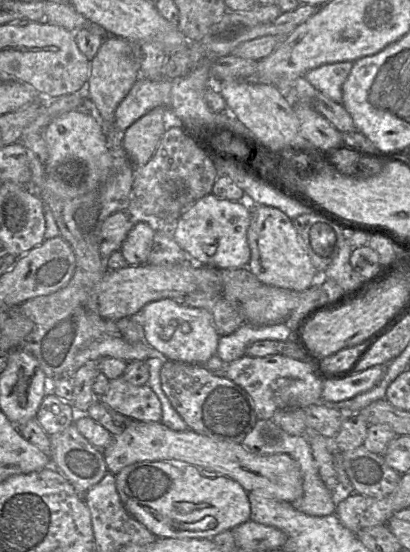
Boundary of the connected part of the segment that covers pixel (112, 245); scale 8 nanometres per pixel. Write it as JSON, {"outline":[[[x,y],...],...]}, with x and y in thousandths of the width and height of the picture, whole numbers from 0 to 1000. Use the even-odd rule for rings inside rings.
{"outline":[[[307,382],[283,384],[254,400],[241,449],[249,469],[263,469],[276,457],[293,453],[300,437],[329,404],[332,399],[317,393]]]}

